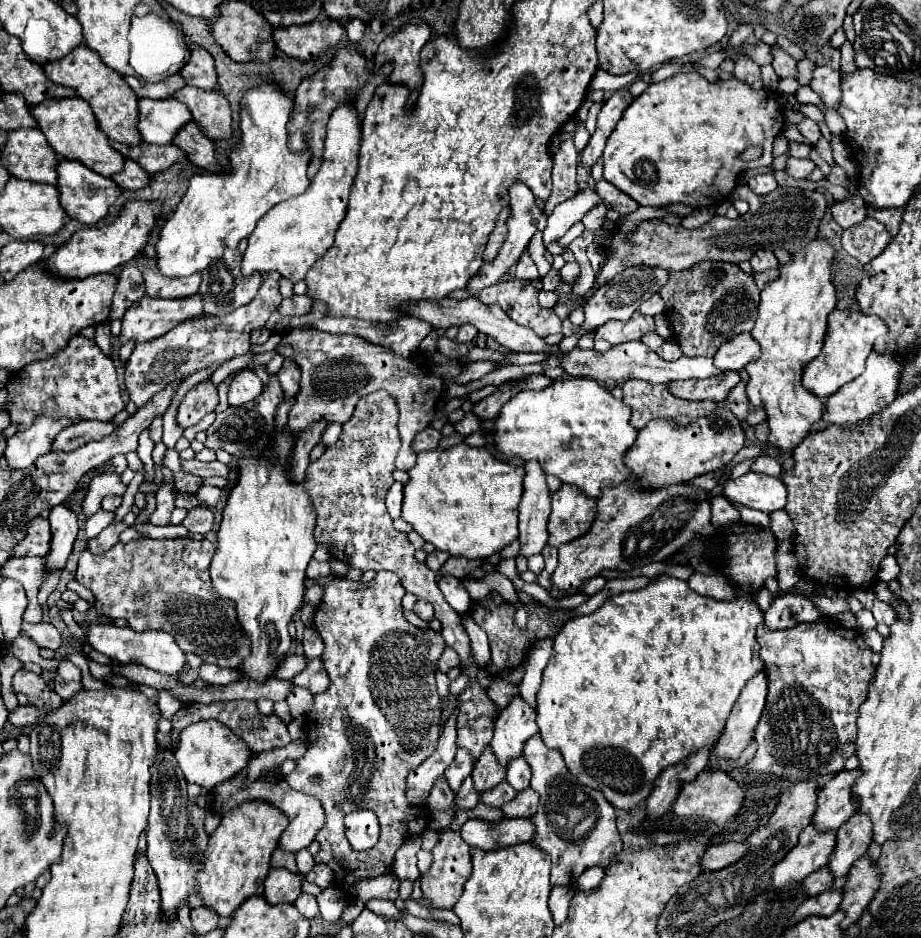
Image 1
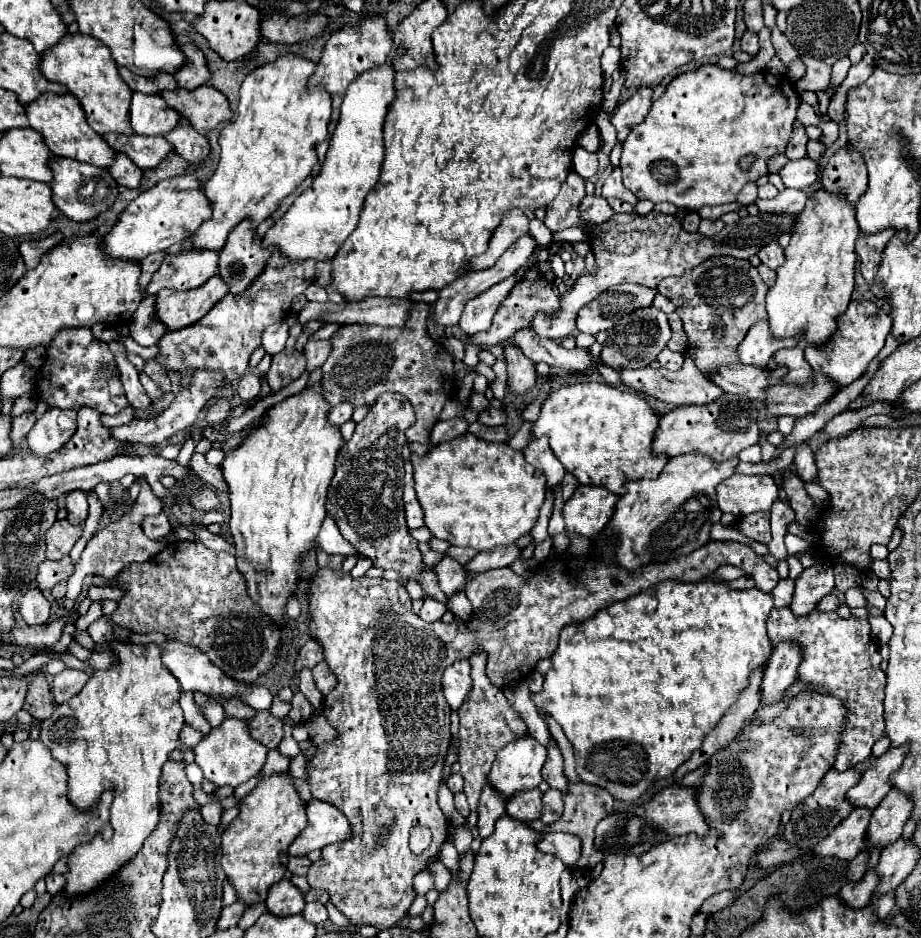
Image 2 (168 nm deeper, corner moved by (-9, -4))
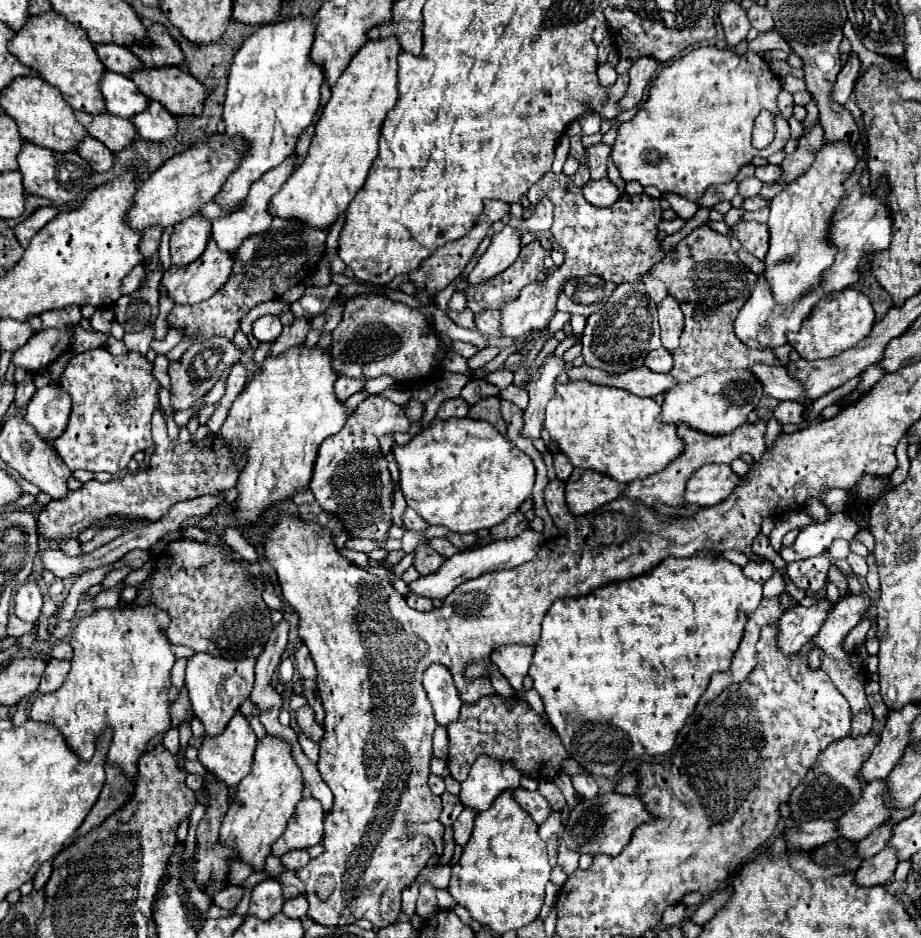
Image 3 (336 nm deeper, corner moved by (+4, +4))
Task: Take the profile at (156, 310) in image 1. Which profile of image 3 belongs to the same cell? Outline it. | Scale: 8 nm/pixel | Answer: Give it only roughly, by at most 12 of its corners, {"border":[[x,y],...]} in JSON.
{"border":[[208,242],[198,260],[170,266],[176,304],[198,304],[228,280],[234,256]]}

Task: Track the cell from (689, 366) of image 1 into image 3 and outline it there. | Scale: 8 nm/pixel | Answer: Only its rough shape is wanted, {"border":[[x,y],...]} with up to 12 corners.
{"border":[[756,364],[766,396],[802,406],[804,388],[784,366]]}

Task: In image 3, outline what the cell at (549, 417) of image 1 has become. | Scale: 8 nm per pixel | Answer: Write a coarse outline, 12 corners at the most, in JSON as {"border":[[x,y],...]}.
{"border":[[556,384],[544,428],[574,466],[628,484],[682,456],[660,404]]}

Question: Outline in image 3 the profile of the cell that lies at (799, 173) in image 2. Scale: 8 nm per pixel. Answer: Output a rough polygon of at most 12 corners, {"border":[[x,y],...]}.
{"border":[[772,164],[756,168],[760,182],[772,184],[782,174],[780,166]]}

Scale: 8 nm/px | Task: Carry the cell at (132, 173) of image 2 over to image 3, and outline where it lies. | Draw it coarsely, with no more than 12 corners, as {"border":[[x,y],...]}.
{"border":[[92,136],[76,152],[96,172],[112,168],[112,152]]}

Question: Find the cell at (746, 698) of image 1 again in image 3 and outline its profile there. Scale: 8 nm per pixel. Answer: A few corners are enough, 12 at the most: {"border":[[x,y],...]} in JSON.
{"border":[[830,598],[784,612],[778,648],[796,654],[834,608]]}

